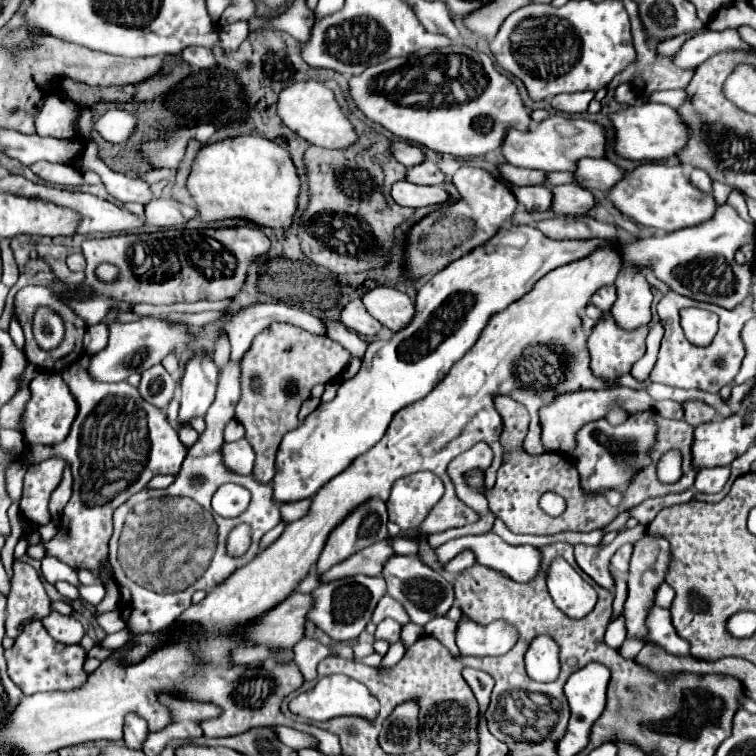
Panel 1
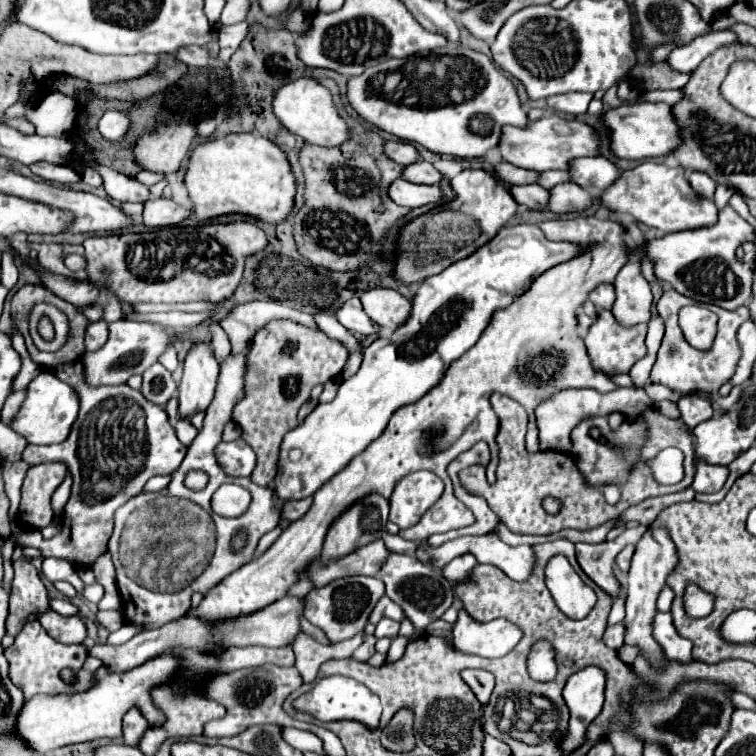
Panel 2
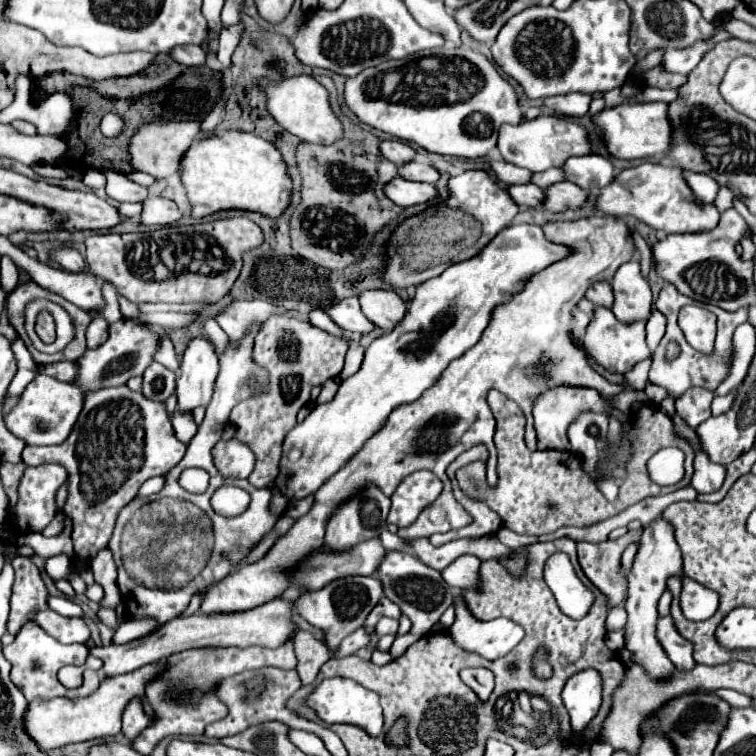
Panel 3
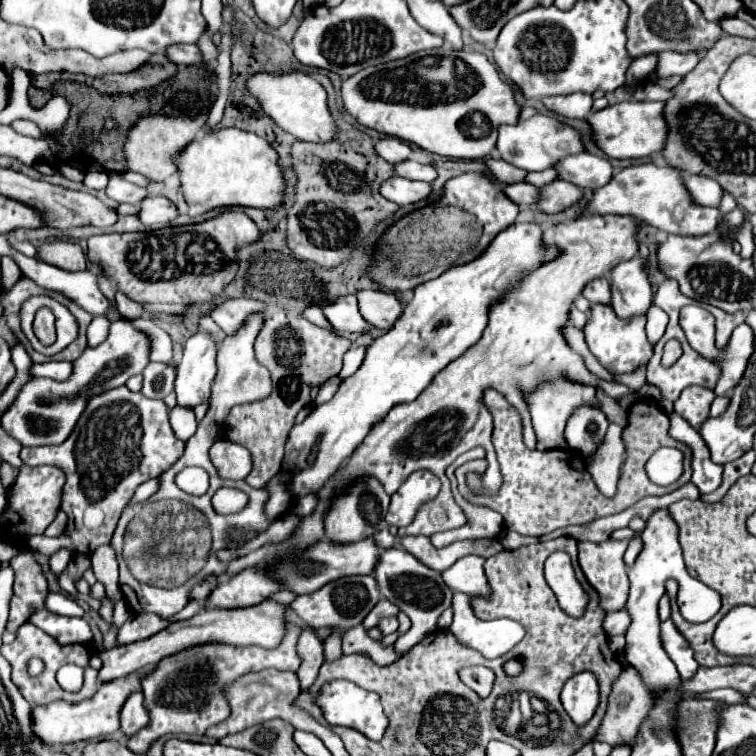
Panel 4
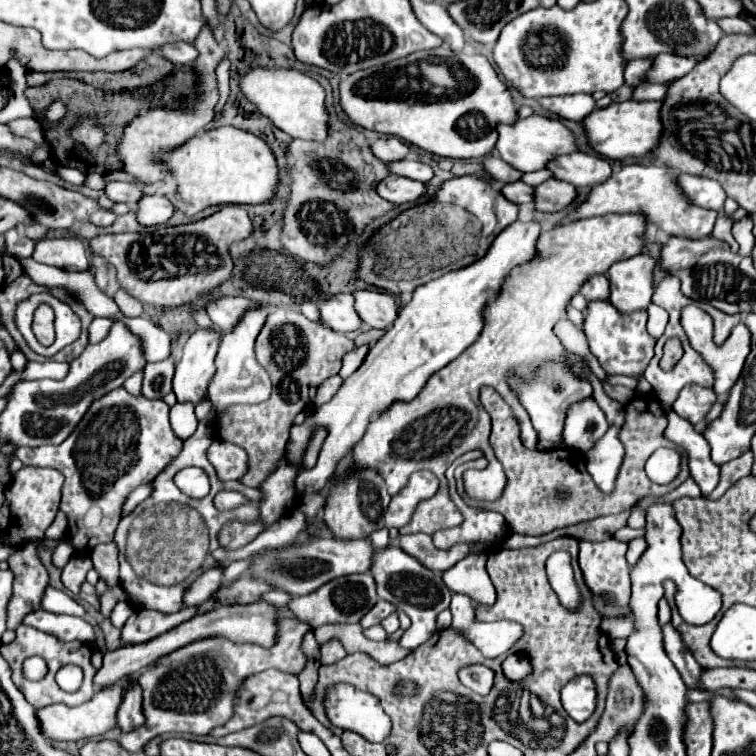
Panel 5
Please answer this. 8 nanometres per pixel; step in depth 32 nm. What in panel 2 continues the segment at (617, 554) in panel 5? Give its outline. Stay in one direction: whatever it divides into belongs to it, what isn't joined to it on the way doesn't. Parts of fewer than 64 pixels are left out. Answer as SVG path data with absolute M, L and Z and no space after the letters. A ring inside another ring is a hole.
M644 526L626 528L616 540L612 542L600 542L600 544L576 544L576 560L580 568L612 598L618 596L618 580L612 572L614 558L628 542L638 542L644 534Z

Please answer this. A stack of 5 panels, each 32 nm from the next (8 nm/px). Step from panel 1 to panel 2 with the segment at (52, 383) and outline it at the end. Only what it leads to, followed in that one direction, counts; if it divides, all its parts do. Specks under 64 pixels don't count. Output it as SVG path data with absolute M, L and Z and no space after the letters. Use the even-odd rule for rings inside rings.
M40 372L28 386L26 400L16 414L12 428L28 440L28 444L60 444L64 438L68 438L70 426L78 416L80 402L76 400L76 392L68 384L64 384L60 378L56 378L50 372Z

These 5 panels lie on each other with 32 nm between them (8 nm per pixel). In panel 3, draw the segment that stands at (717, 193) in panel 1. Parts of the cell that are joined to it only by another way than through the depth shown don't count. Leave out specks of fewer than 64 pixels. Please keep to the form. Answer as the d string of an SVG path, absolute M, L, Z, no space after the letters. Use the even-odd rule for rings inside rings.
M720 186L718 194L716 194L716 200L714 200L714 206L716 206L720 212L724 212L724 208L732 208L732 198L734 198L732 190Z

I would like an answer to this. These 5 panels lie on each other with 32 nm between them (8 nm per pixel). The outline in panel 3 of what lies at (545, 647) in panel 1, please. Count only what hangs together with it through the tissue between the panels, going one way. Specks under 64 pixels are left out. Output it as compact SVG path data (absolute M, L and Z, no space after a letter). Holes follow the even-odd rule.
M538 648L538 652L534 654L532 670L534 670L536 678L550 678L552 676L552 666L548 662L548 652L544 648Z

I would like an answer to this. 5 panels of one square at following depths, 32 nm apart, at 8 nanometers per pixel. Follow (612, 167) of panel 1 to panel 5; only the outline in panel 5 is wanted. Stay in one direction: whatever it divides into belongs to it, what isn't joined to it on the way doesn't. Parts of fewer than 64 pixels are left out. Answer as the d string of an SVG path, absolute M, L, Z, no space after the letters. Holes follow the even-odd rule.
M584 152L560 156L548 166L548 170L552 170L558 180L570 182L578 188L582 188L582 186L592 188L596 184L602 184L612 174L612 168L606 158L600 158L594 154L584 154Z

